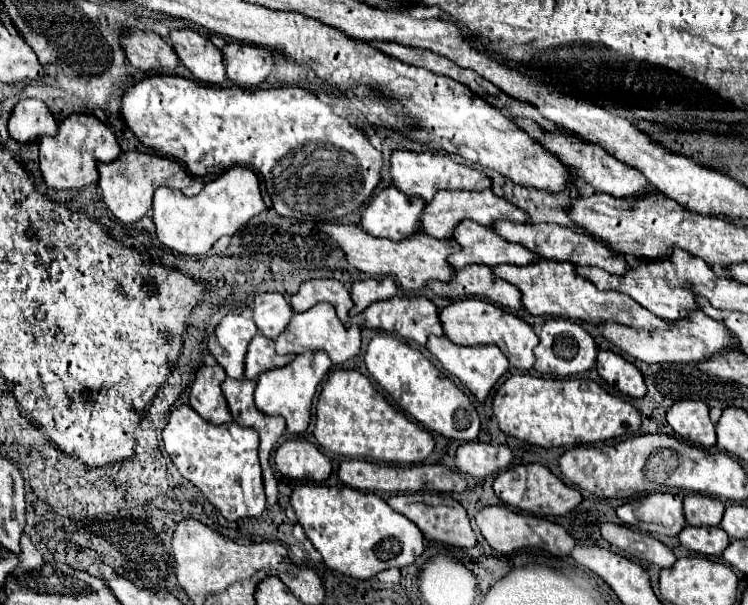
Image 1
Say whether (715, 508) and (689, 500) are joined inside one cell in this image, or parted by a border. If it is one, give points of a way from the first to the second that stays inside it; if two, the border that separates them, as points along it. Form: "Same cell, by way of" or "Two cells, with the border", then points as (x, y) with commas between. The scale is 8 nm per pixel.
Same cell, by way of (703, 503)

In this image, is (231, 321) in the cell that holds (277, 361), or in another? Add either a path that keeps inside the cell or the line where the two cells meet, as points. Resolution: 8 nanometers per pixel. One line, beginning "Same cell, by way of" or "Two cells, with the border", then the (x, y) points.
Two cells, with the border (245, 378), (244, 367), (248, 345), (250, 344), (250, 341), (252, 341), (252, 339), (257, 334), (259, 334)

